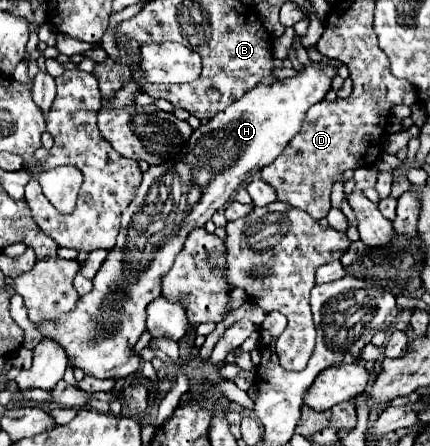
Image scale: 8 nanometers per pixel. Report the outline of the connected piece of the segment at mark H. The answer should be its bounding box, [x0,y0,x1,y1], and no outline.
[41,64,337,380]

